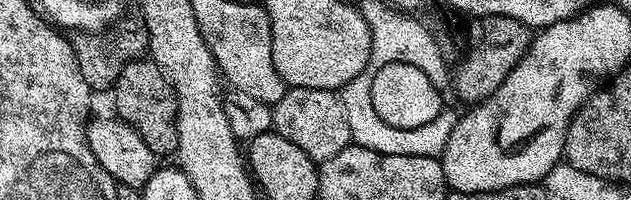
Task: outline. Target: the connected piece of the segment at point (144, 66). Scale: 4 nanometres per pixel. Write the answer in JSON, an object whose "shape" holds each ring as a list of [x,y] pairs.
{"shape":[[[151,58],[131,60],[122,70],[122,74],[118,74],[114,85],[115,92],[115,115],[127,120],[133,128],[137,128],[157,157],[171,157],[178,146],[178,102],[168,75]]]}

